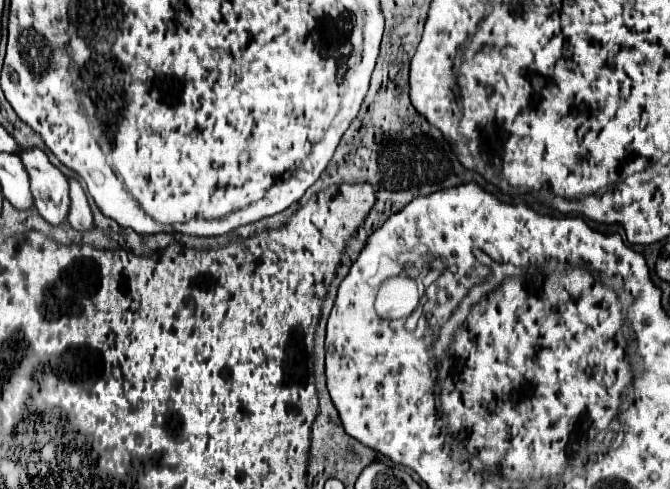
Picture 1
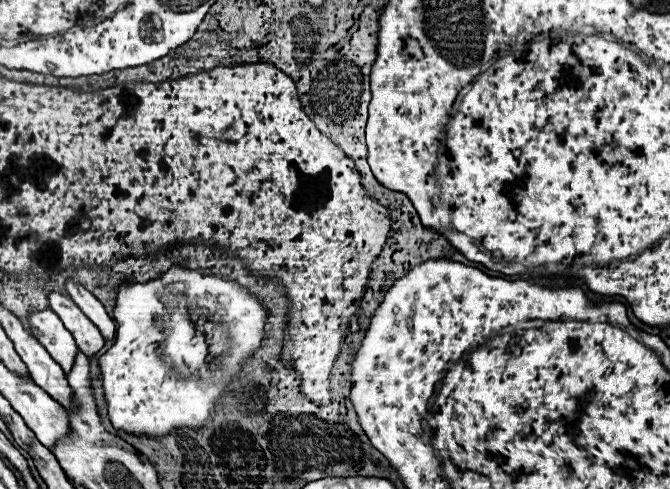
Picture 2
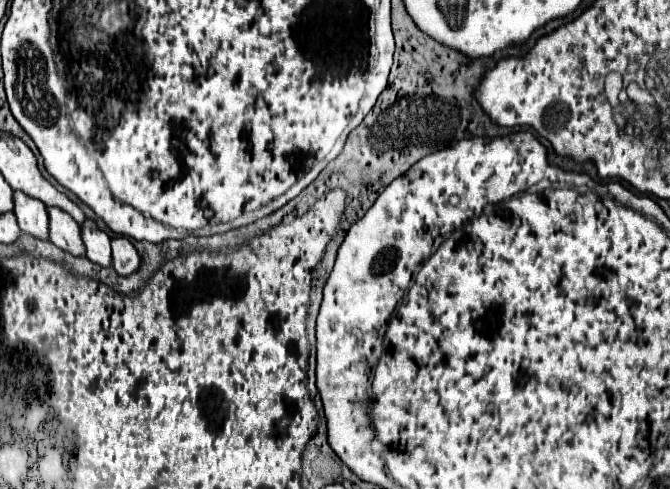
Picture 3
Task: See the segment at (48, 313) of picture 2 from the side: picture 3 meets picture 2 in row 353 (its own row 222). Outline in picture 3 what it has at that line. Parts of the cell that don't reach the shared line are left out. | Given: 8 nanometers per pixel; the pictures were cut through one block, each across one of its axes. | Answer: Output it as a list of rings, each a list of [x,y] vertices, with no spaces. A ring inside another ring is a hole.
[[[46,208],[48,212],[48,220],[50,220],[50,242],[74,256],[84,254],[84,246],[82,246],[82,238],[80,238],[80,226],[74,222],[74,218],[70,218],[64,210],[58,208]]]

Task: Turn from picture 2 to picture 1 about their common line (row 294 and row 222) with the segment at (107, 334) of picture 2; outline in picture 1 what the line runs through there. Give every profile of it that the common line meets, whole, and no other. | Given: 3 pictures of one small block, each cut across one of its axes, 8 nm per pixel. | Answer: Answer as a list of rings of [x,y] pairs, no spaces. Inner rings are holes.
[[[70,180],[70,196],[72,196],[72,206],[70,206],[70,214],[68,214],[70,226],[80,230],[80,232],[92,230],[94,228],[92,210],[88,206],[88,200],[86,200],[82,186],[76,180]]]

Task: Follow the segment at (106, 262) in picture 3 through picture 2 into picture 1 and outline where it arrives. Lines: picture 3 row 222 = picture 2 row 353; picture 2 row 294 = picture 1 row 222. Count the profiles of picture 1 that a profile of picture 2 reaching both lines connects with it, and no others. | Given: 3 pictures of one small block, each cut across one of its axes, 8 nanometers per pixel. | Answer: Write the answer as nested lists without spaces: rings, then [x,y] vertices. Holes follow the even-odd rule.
[[[40,148],[20,150],[18,154],[30,174],[34,206],[44,220],[52,226],[66,222],[70,210],[70,184],[68,178],[50,164],[48,156]]]

